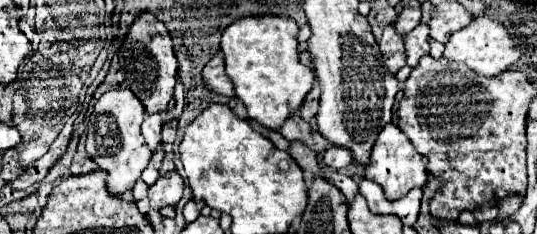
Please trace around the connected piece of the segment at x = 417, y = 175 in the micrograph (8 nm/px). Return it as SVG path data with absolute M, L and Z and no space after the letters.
M386 125L372 149L370 161L364 167L364 177L378 183L388 199L400 199L404 197L412 187L422 187L428 181L428 171L426 171L428 159L424 155L420 155L414 145L410 143L410 139L396 127L396 125Z

